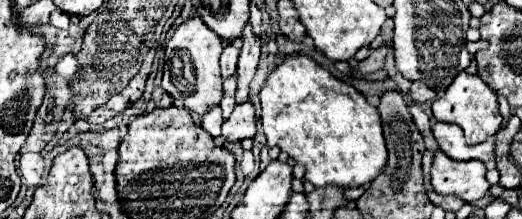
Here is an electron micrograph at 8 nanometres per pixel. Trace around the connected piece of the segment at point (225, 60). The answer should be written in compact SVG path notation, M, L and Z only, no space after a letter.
M238 43L224 45L224 51L220 55L220 67L222 67L222 77L230 77L236 73L236 61L238 61L240 49Z

